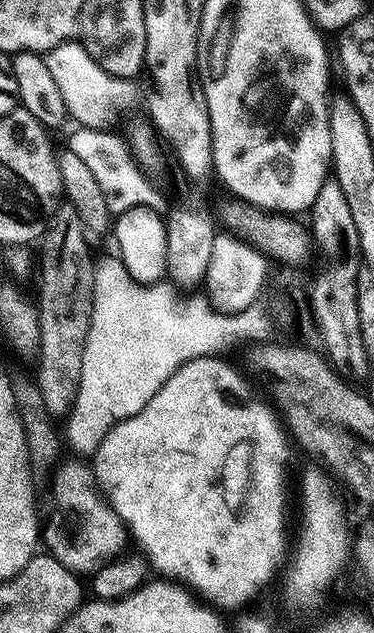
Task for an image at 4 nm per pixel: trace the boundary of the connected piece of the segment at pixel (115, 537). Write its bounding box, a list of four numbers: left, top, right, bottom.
[41,462,129,578]

